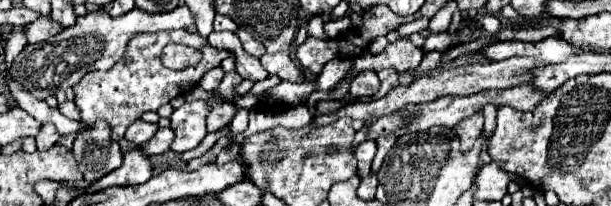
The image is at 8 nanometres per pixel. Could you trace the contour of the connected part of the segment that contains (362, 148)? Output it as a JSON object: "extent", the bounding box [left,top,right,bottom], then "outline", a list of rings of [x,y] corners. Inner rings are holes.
{"extent":[356,140,376,178],"outline":[[[366,140],[366,142],[358,144],[356,158],[358,158],[358,176],[360,178],[370,174],[370,164],[372,164],[374,154],[376,154],[376,142],[374,140]]]}

